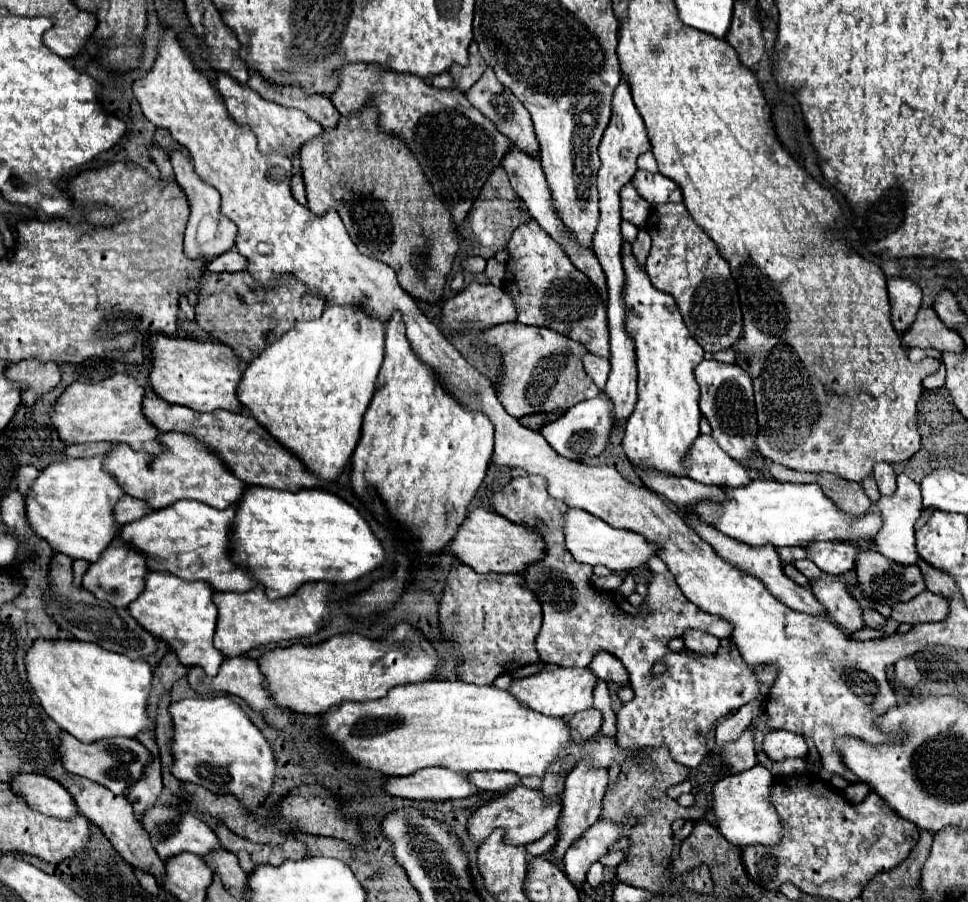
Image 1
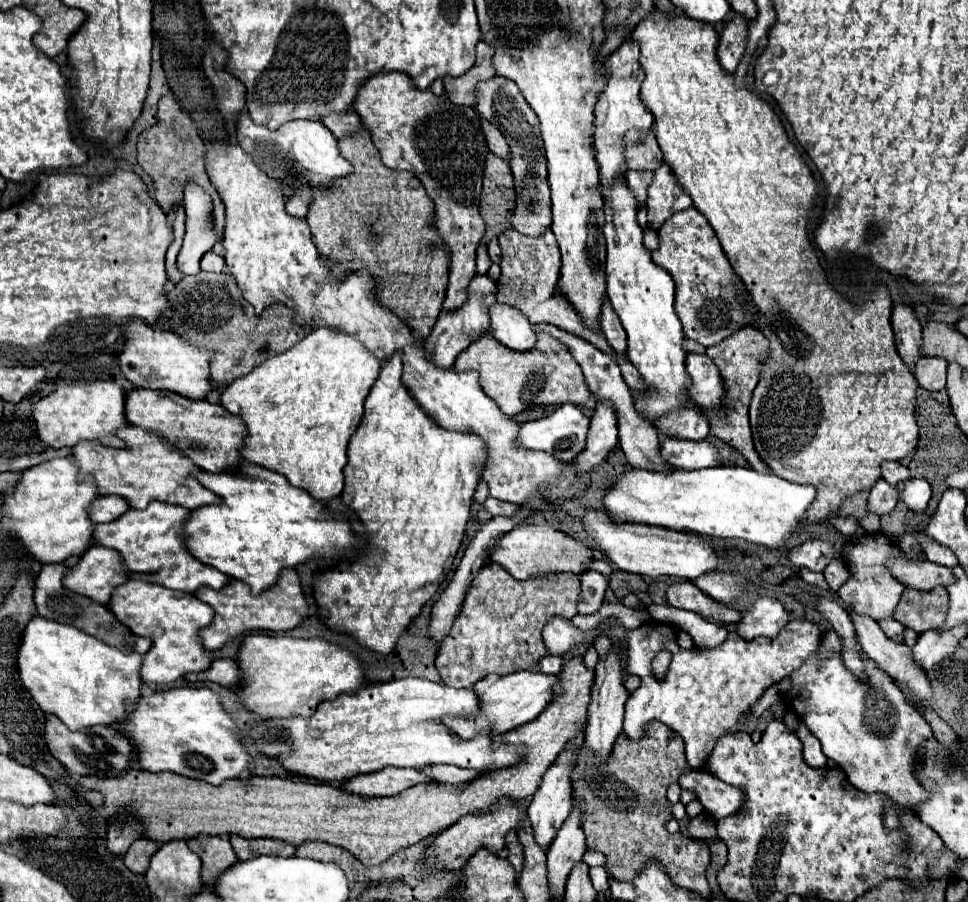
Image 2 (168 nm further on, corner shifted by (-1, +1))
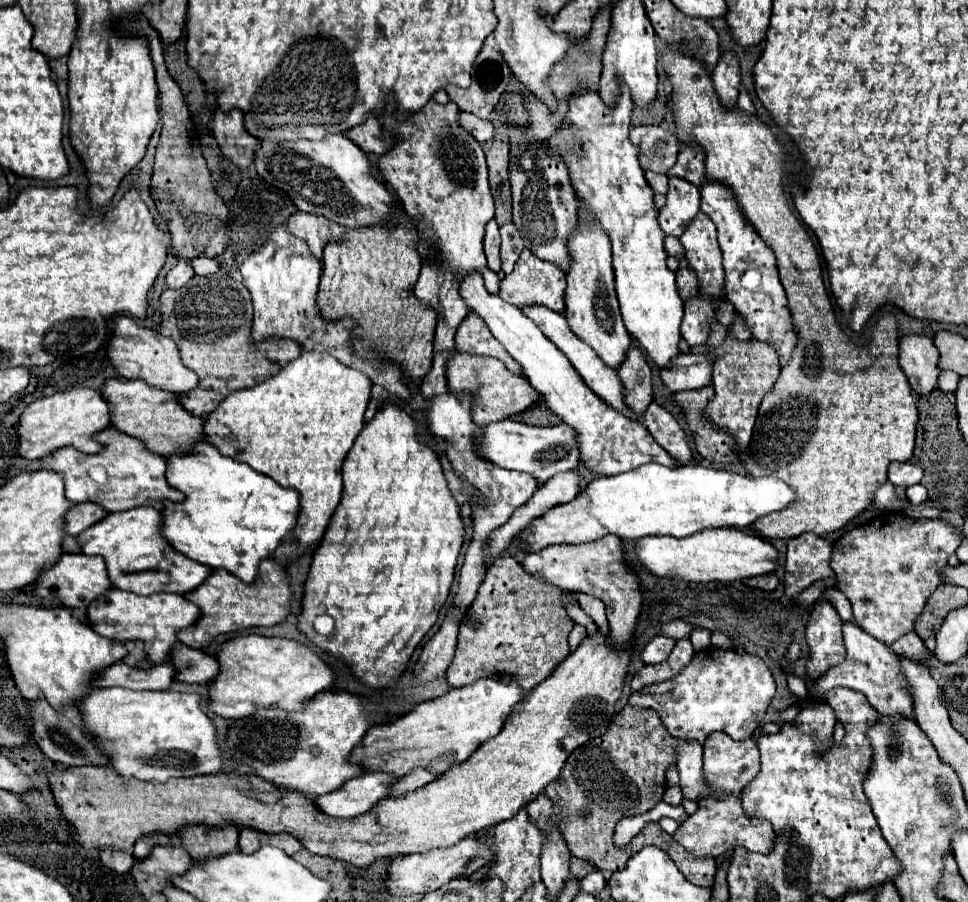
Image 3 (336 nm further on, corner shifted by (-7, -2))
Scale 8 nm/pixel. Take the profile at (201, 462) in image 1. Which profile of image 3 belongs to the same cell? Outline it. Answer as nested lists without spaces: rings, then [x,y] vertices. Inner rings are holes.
[[[107,427],[95,433],[95,441],[103,445],[103,449],[95,455],[85,455],[73,447],[63,447],[49,455],[49,459],[41,459],[43,469],[51,469],[65,479],[65,497],[73,503],[91,501],[101,505],[109,513],[117,513],[133,507],[143,507],[149,503],[159,503],[163,499],[185,499],[183,493],[171,489],[165,481],[165,457],[151,453],[135,437],[129,437],[115,427]]]

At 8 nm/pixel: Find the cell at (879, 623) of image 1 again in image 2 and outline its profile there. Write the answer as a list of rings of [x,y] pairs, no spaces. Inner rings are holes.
[[[883,618],[883,620],[879,620],[879,626],[881,626],[881,630],[883,630],[891,640],[903,642],[903,630],[905,630],[905,626],[901,626],[895,618]]]

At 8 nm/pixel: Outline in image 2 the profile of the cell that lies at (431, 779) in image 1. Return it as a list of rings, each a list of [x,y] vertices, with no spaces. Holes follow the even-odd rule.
[[[385,768],[377,774],[363,774],[347,780],[343,790],[359,796],[395,796],[417,784],[437,784],[421,770],[405,768]]]

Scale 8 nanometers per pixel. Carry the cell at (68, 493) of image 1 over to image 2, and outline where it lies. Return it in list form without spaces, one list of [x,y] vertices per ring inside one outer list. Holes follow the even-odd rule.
[[[55,458],[25,470],[13,494],[5,498],[1,522],[11,538],[23,544],[39,562],[65,562],[69,556],[83,556],[93,544],[95,522],[89,518],[93,500],[101,494],[95,478],[79,478],[79,466],[73,458]]]

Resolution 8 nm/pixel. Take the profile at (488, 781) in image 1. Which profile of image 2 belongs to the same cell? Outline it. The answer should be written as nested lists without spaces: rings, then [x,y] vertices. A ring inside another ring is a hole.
[[[445,764],[425,766],[421,770],[427,776],[431,776],[433,780],[443,782],[443,784],[463,784],[463,782],[471,782],[471,780],[481,776],[481,772],[477,772],[477,770],[465,770],[465,768],[459,768],[459,766],[445,766]]]

